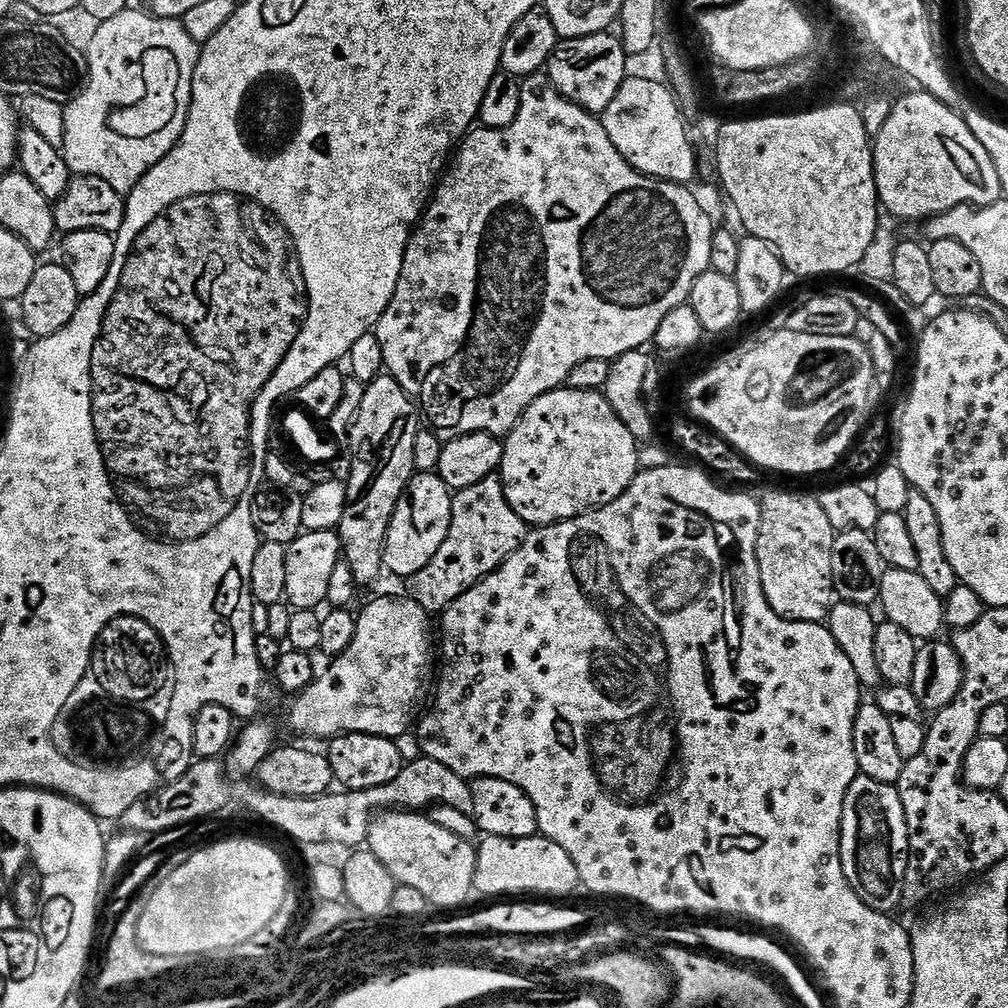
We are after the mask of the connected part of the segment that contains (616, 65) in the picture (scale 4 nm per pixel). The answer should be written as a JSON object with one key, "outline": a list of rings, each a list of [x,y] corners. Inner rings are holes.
{"outline":[[[611,31],[590,34],[573,40],[560,40],[546,65],[547,79],[553,88],[579,108],[593,114],[603,114],[606,106],[614,102],[614,94],[629,79],[630,57],[619,35]]]}

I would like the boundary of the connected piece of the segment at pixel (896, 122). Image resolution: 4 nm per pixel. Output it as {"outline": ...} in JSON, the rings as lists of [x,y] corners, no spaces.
{"outline":[[[915,91],[893,103],[886,124],[874,138],[872,161],[876,171],[876,194],[880,197],[883,211],[900,220],[923,221],[954,206],[983,206],[1001,199],[998,170],[994,170],[994,162],[990,154],[986,154],[986,146],[974,138],[963,115],[959,111],[956,113],[955,107],[943,104],[929,92]]]}

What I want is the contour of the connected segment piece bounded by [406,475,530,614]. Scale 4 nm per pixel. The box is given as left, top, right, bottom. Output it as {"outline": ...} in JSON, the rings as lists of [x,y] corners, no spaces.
{"outline":[[[495,475],[487,476],[482,482],[474,482],[474,486],[459,489],[452,498],[452,517],[446,542],[442,542],[438,554],[426,567],[418,574],[407,577],[407,595],[414,602],[421,604],[429,614],[443,613],[445,607],[464,591],[474,587],[478,581],[485,580],[502,562],[506,562],[506,558],[510,558],[510,554],[514,554],[514,550],[522,546],[529,531],[530,525],[510,506],[504,493],[504,484]]]}

